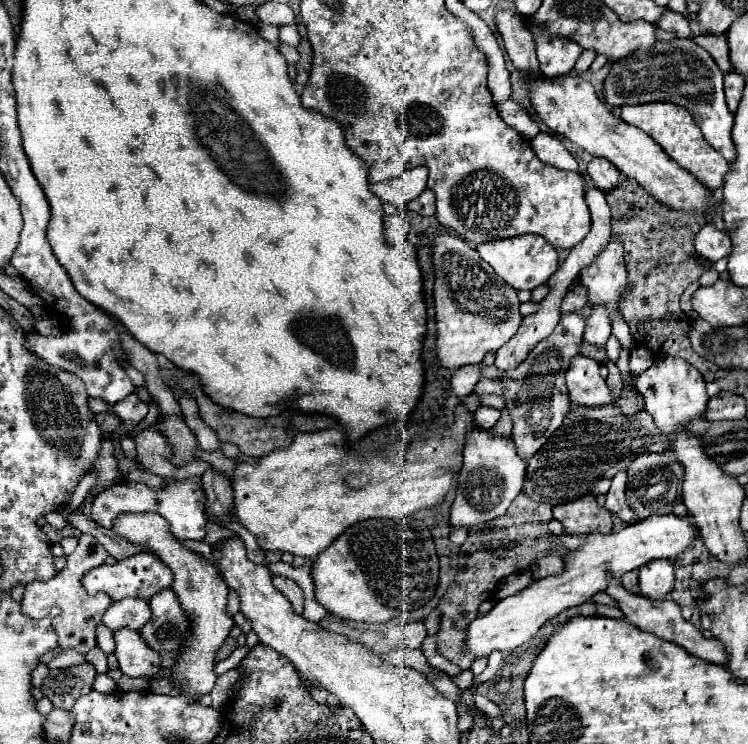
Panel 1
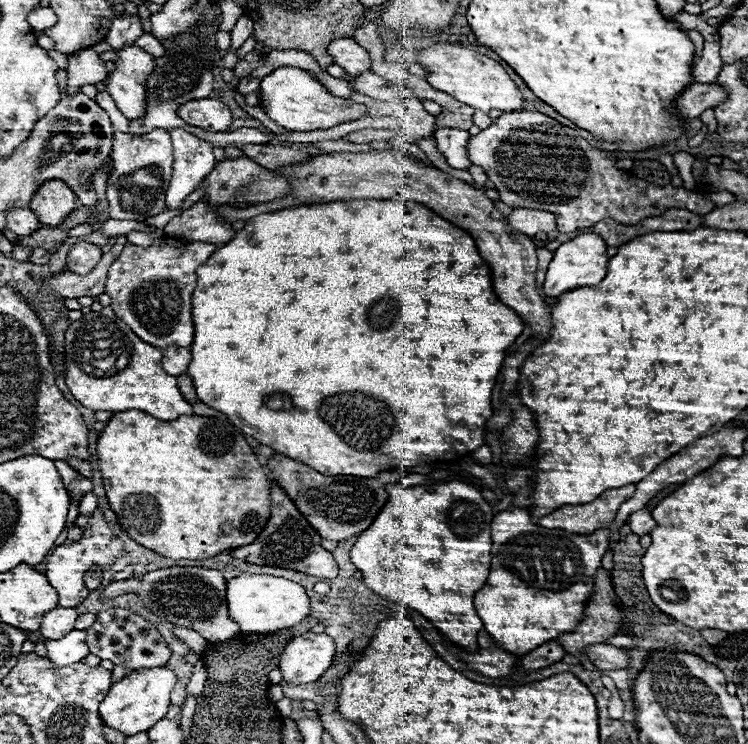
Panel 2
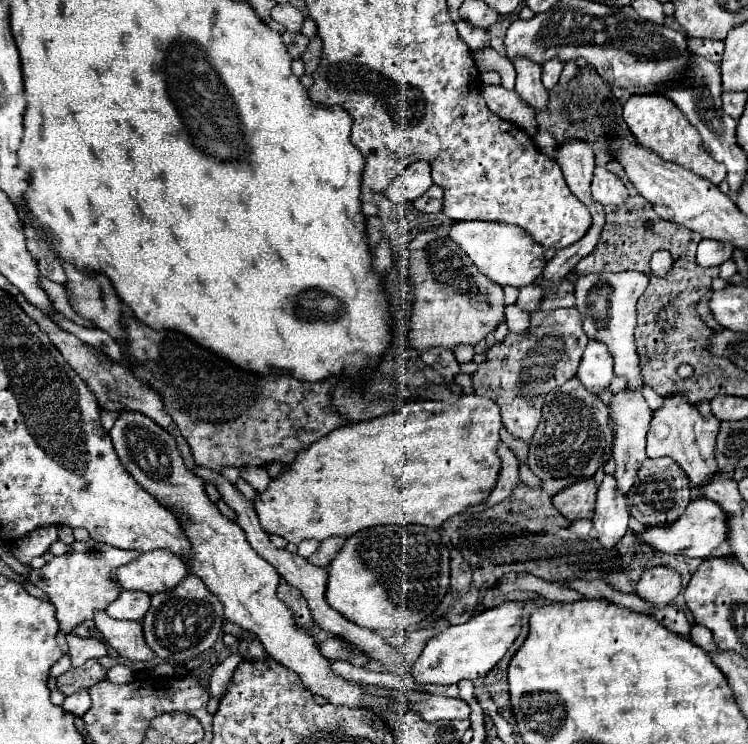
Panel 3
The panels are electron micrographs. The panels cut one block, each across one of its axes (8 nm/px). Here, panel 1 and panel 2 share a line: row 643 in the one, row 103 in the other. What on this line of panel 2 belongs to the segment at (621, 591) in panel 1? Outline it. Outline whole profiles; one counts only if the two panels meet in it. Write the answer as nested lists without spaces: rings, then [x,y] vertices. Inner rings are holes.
[[[690,84],[684,92],[676,96],[676,112],[682,120],[700,116],[706,108],[714,108],[726,100],[726,90],[716,84]]]

